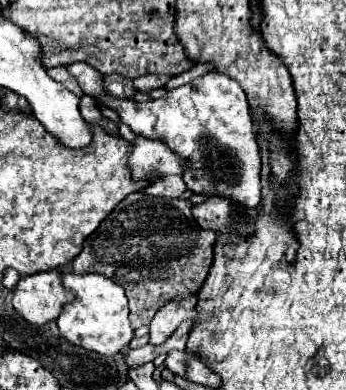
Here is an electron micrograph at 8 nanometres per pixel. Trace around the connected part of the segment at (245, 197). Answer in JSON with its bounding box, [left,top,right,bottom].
[67,62,261,208]

